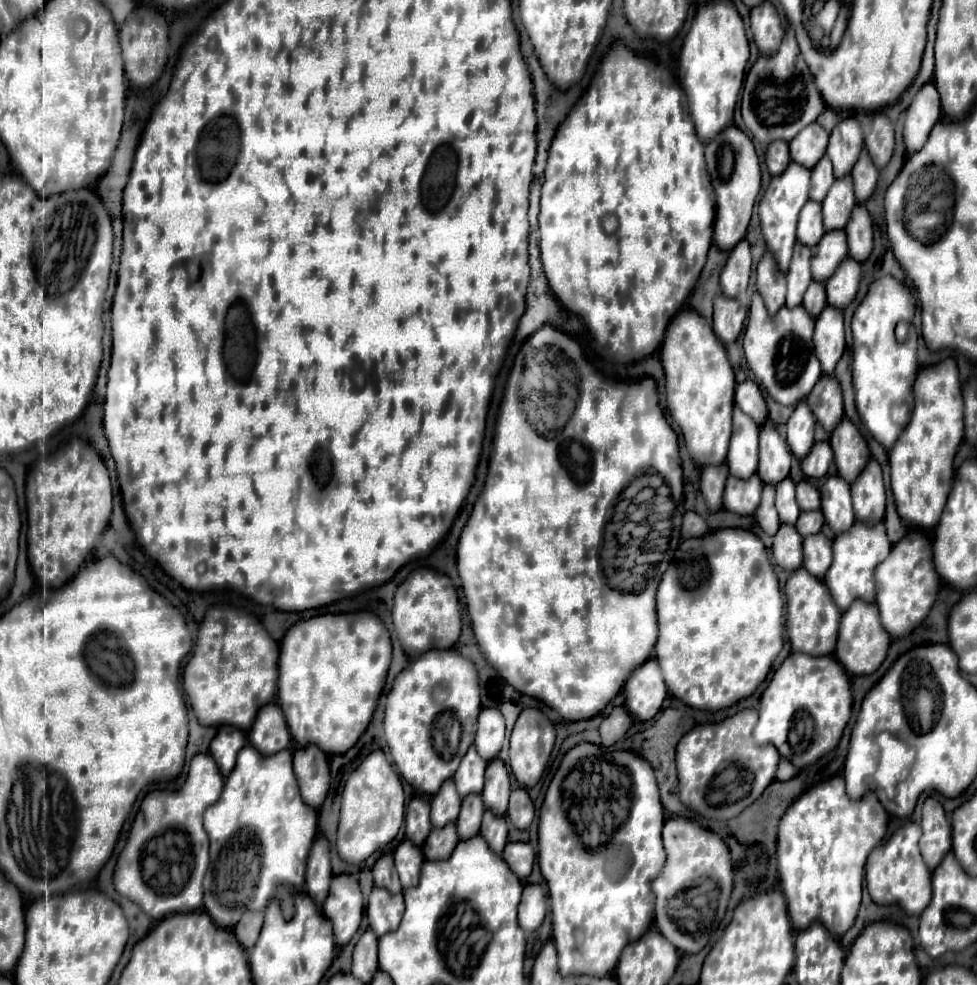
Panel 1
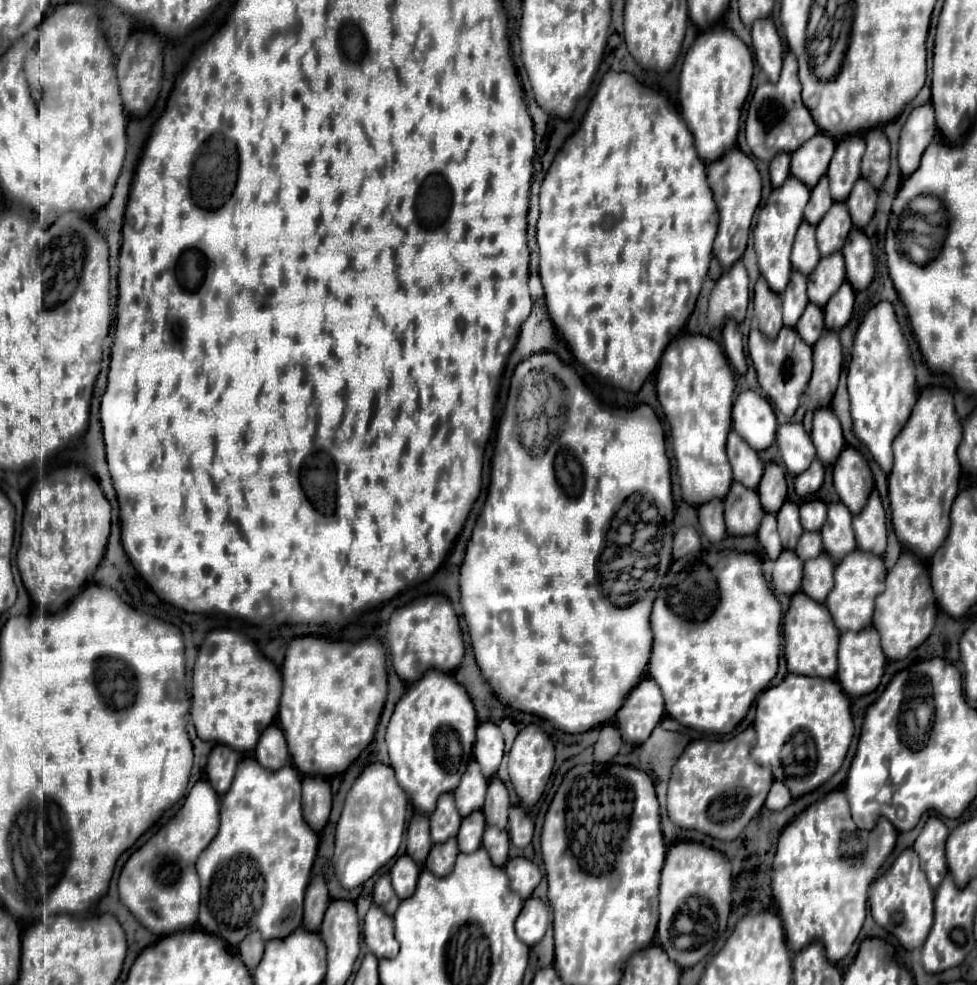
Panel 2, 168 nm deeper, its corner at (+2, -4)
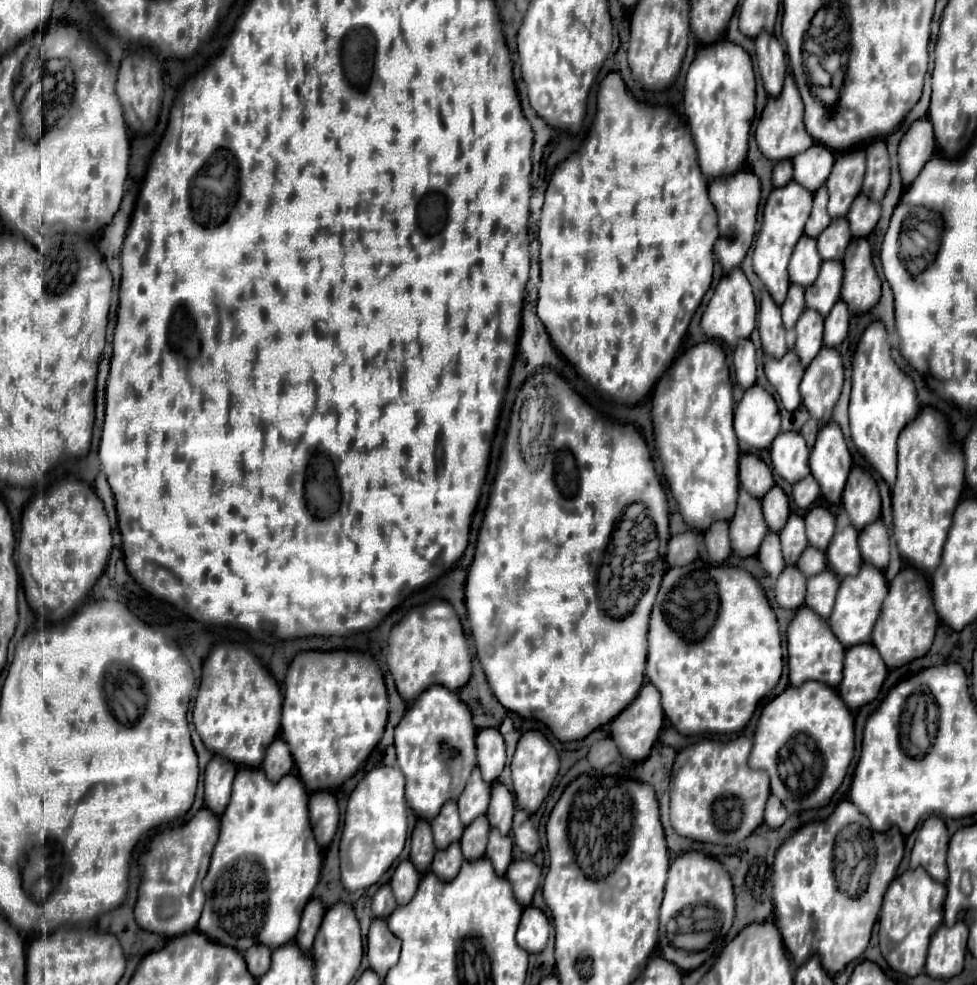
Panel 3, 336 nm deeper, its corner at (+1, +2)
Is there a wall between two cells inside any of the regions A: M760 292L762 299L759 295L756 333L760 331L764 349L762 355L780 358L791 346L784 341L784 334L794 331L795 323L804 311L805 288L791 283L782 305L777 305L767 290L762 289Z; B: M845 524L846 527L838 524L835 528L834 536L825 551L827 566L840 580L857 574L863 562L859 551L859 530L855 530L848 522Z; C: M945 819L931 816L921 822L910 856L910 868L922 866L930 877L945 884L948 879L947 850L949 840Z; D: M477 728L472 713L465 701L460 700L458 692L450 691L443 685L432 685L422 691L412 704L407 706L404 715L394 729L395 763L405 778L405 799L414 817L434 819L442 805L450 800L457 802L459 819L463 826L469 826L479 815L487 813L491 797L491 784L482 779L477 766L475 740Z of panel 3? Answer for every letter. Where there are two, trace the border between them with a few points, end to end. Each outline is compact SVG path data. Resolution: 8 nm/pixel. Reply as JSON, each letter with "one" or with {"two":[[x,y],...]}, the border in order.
{"A":{"two":[[781,305],[780,316],[782,325],[787,331]]},"B":"one","C":"one","D":{"two":[[476,766],[470,771],[469,778],[457,797],[457,801]]}}

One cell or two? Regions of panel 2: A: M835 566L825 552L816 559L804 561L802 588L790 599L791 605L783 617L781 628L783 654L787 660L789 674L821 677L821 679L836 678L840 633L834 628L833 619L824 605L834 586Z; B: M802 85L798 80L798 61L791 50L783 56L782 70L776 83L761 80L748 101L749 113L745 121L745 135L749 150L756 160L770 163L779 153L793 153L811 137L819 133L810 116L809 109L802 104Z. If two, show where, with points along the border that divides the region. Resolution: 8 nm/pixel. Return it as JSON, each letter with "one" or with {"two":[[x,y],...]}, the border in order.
{"A":{"two":[[800,592],[802,591],[807,596],[823,604]]},"B":"one"}

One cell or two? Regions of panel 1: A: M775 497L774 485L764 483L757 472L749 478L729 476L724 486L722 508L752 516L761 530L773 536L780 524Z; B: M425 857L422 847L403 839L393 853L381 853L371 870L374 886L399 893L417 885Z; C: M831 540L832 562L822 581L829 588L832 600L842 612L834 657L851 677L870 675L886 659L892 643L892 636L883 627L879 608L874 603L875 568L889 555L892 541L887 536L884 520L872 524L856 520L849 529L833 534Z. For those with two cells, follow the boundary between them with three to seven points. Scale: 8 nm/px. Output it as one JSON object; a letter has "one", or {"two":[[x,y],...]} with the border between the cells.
{"A":{"two":[[764,483],[759,500],[753,516]]},"B":{"two":[[394,852],[393,862],[402,889]]},"C":{"two":[[873,603],[856,598],[842,612]]}}

